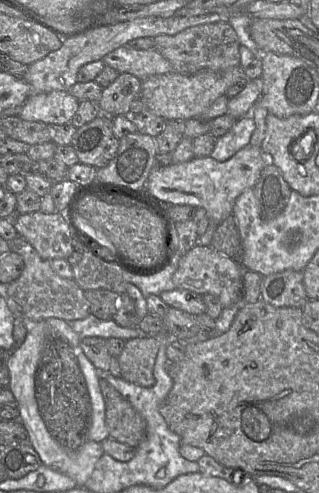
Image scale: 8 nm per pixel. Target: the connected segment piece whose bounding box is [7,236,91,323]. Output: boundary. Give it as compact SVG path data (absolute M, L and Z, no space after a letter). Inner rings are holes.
M17 236L9 241L9 248L10 251L22 256L24 269L16 280L7 284L7 296L20 306L28 323L36 323L47 318L59 318L65 321L79 320L91 313L85 291L74 278L64 278L56 274L51 260L42 258L23 237Z

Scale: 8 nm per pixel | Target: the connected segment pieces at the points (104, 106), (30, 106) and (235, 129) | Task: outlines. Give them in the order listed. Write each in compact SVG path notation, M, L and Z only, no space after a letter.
M120 73L117 78L103 89L99 107L102 114L130 115L133 99L141 92L141 80L129 73Z
M69 91L33 94L20 107L19 117L47 125L62 125L71 121L79 100Z
M251 110L249 115L237 120L224 136L217 139L210 156L219 162L230 159L239 150L250 144L254 129L255 122Z

